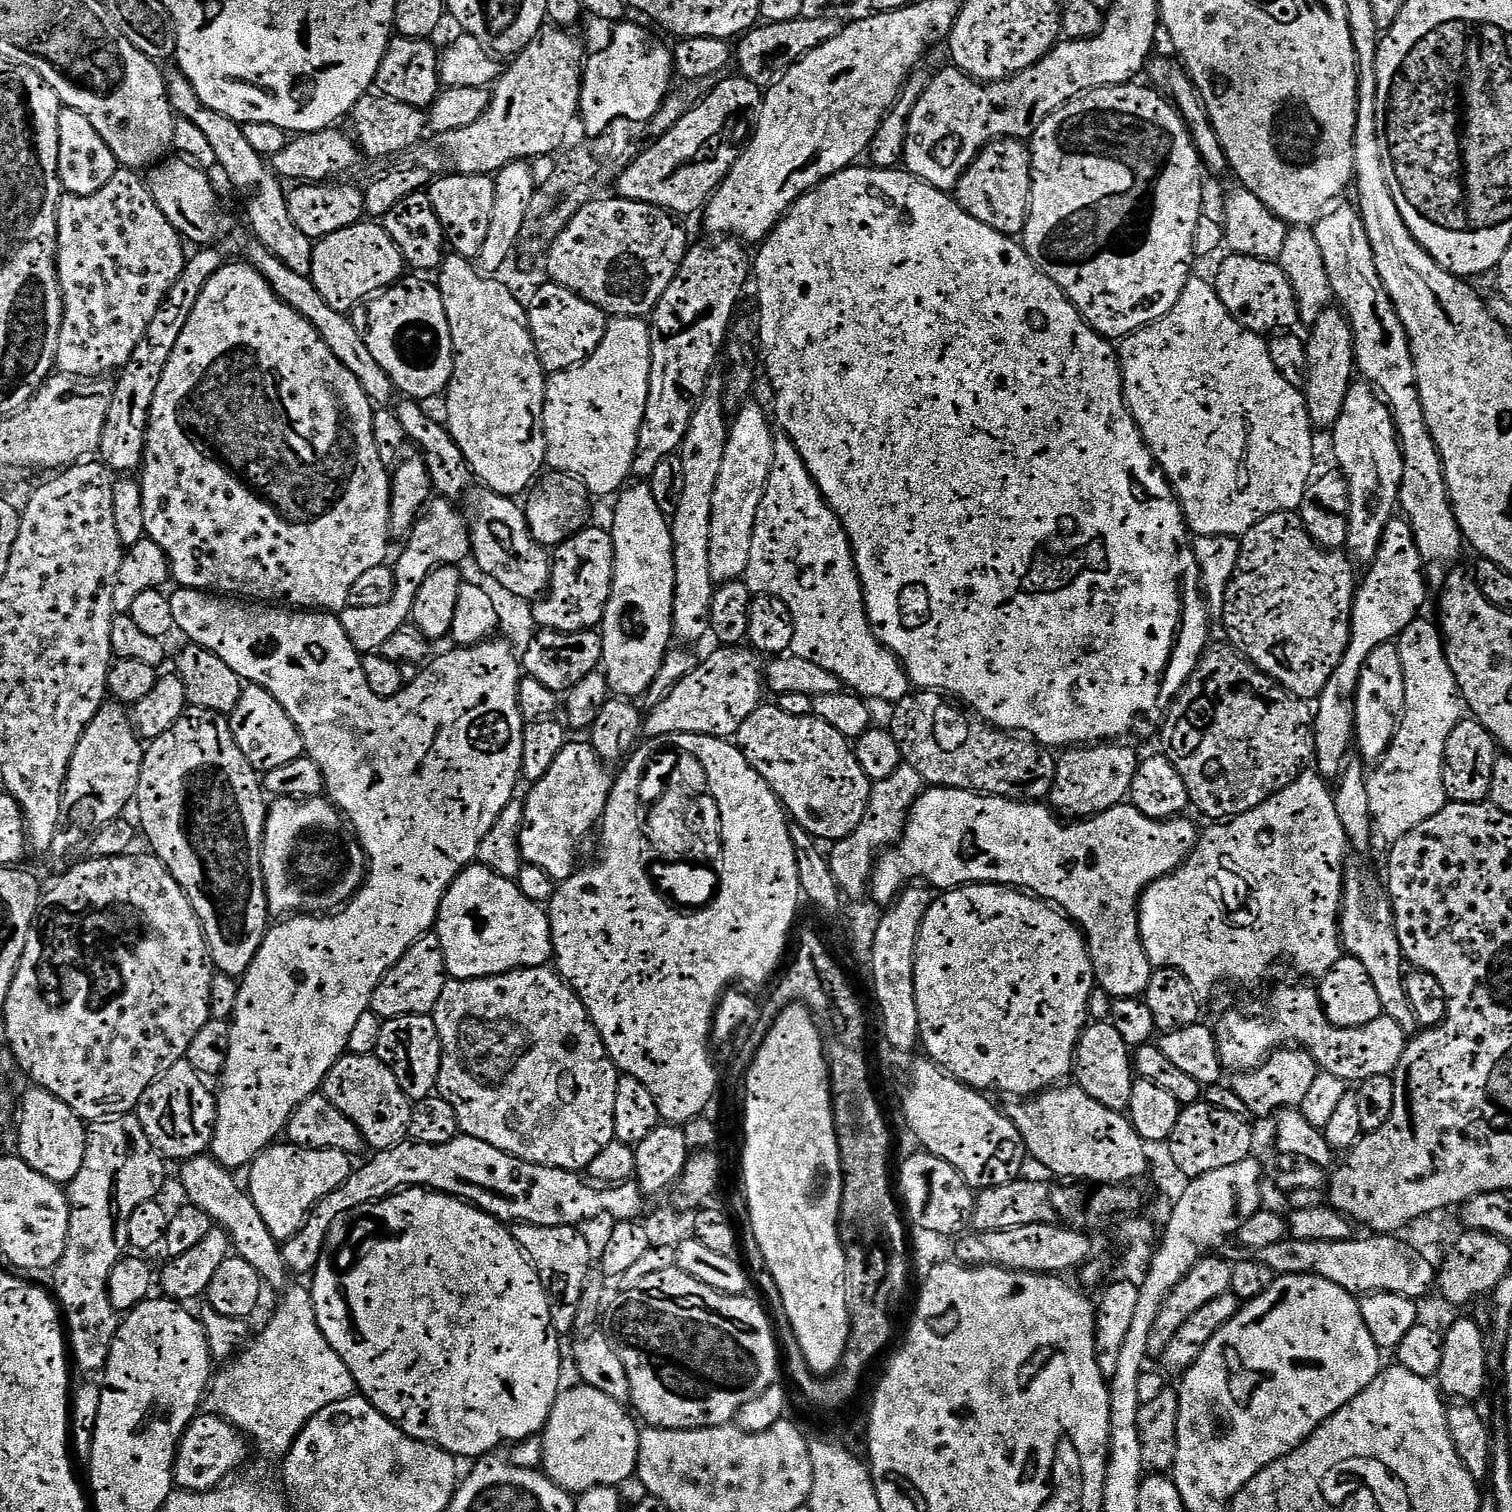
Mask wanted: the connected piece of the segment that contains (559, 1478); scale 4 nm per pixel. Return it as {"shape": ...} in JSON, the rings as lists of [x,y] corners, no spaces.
{"shape":[[[565,1387],[557,1396],[552,1412],[548,1415],[548,1423],[545,1424],[542,1433],[542,1471],[569,1494],[594,1490],[594,1486],[611,1488],[624,1486],[628,1479],[636,1476],[636,1459],[640,1441],[640,1428],[637,1421],[633,1413],[625,1405],[610,1398],[610,1394],[602,1394],[602,1390],[597,1388],[579,1387]]]}

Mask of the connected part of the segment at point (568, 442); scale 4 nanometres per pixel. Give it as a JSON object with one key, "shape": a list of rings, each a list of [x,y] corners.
{"shape":[[[628,316],[612,318],[594,354],[579,368],[551,373],[551,382],[544,385],[544,437],[546,464],[549,469],[576,477],[593,497],[612,496],[625,487],[632,476],[638,434],[644,421],[646,398],[650,386],[650,324],[647,319]]]}

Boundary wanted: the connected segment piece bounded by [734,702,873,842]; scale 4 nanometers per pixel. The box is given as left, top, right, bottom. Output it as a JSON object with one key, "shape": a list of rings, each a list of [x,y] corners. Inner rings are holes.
{"shape":[[[764,702],[742,722],[734,743],[746,762],[750,762],[750,766],[769,783],[789,817],[801,824],[811,836],[815,836],[817,841],[845,840],[859,826],[867,810],[873,781],[868,779],[862,766],[858,766],[853,745],[838,730],[834,730],[834,726],[826,726],[826,722],[811,714],[795,717],[778,708],[775,703]]]}

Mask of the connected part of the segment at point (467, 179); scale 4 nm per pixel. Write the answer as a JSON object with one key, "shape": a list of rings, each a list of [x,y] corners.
{"shape":[[[451,174],[433,179],[426,191],[430,198],[430,206],[434,206],[434,214],[438,214],[438,222],[444,231],[447,247],[455,255],[463,256],[472,262],[477,259],[482,244],[489,233],[490,214],[493,213],[495,182],[491,175],[466,176]]]}

